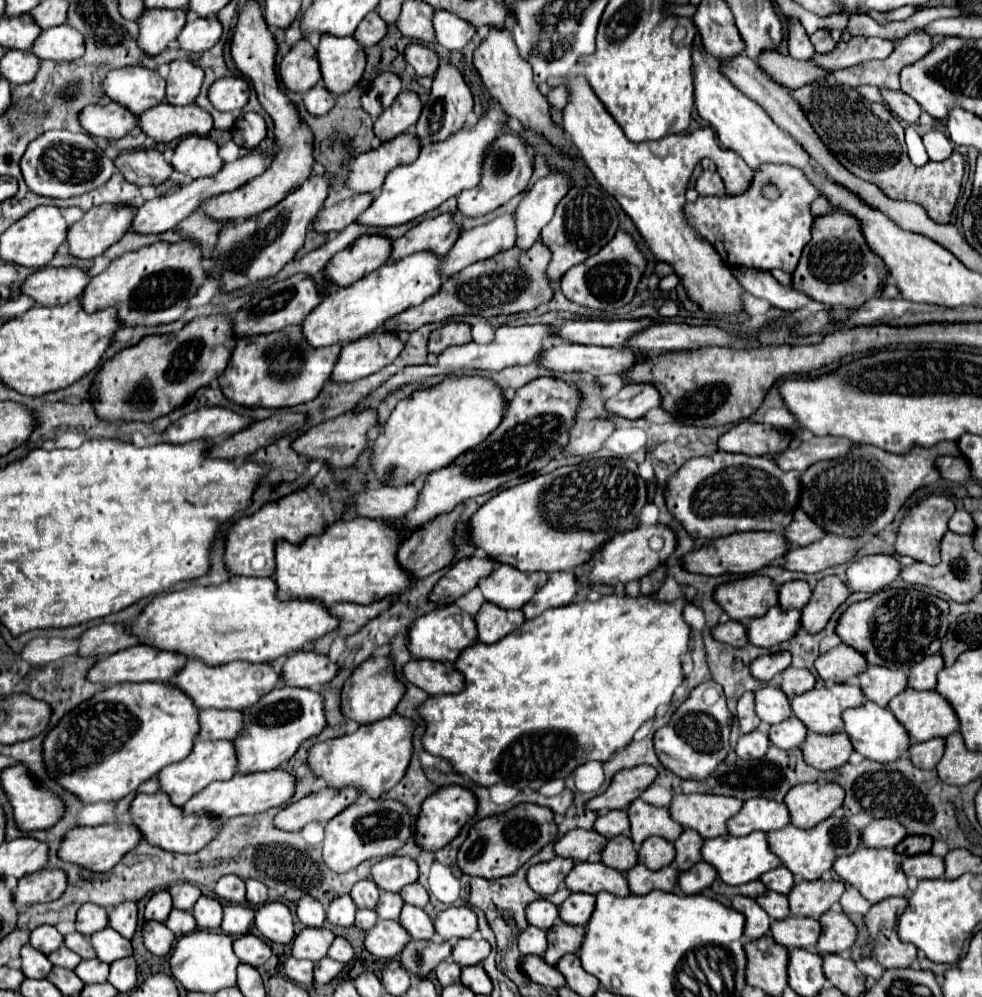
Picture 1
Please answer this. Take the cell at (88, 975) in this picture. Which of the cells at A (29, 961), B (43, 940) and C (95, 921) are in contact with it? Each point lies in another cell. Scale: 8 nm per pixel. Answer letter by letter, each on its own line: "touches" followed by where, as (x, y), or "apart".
A: apart
B: apart
C: apart

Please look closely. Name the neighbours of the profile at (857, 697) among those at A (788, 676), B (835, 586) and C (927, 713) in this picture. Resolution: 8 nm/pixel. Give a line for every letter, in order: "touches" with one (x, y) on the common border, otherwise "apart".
A: touches (802, 693)
B: apart
C: apart

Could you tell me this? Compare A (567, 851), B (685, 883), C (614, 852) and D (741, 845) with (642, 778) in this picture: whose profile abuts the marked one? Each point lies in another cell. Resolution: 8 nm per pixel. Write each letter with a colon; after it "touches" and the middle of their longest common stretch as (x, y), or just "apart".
A: apart
B: apart
C: apart
D: apart

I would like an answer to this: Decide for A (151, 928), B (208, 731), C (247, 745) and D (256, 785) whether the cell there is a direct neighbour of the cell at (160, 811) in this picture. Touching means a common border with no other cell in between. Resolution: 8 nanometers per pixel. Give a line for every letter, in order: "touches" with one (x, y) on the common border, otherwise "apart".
A: apart
B: apart
C: apart
D: touches (203, 813)

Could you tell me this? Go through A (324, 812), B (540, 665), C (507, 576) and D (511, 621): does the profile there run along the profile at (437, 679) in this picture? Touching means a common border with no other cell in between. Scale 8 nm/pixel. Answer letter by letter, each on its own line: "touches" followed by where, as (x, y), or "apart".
A: apart
B: touches (458, 691)
C: apart
D: apart

